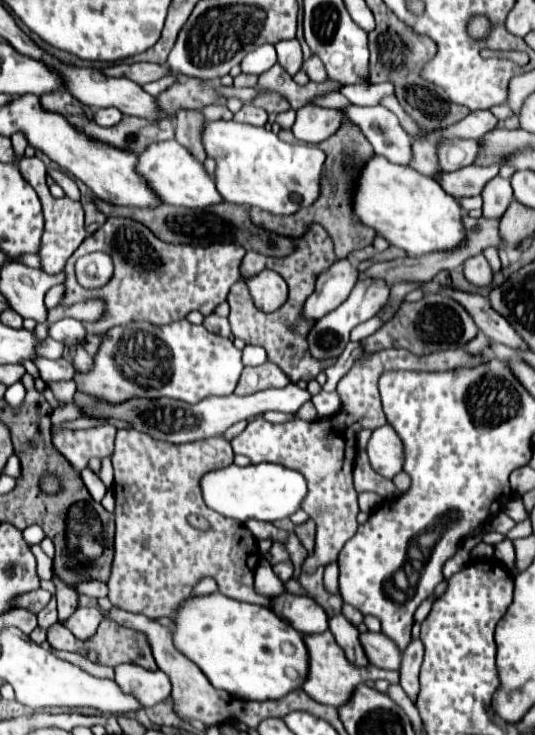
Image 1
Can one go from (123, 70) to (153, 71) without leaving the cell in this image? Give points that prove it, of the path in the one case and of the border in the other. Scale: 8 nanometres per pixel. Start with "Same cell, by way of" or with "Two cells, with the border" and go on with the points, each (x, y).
Same cell, by way of (138, 74)

